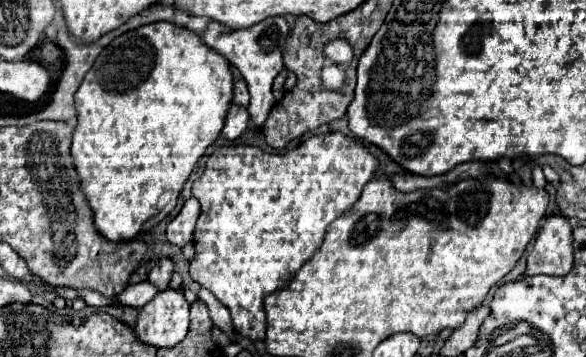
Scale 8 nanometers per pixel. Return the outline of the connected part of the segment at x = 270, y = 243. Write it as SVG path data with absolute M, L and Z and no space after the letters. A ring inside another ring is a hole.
M339 131L313 135L283 155L265 153L255 145L227 145L209 155L203 175L193 183L193 197L201 203L201 215L195 227L195 257L189 273L231 311L233 327L239 335L253 341L265 339L265 297L293 281L297 269L321 247L327 227L351 209L363 185L375 177L377 169L379 159L361 141Z

